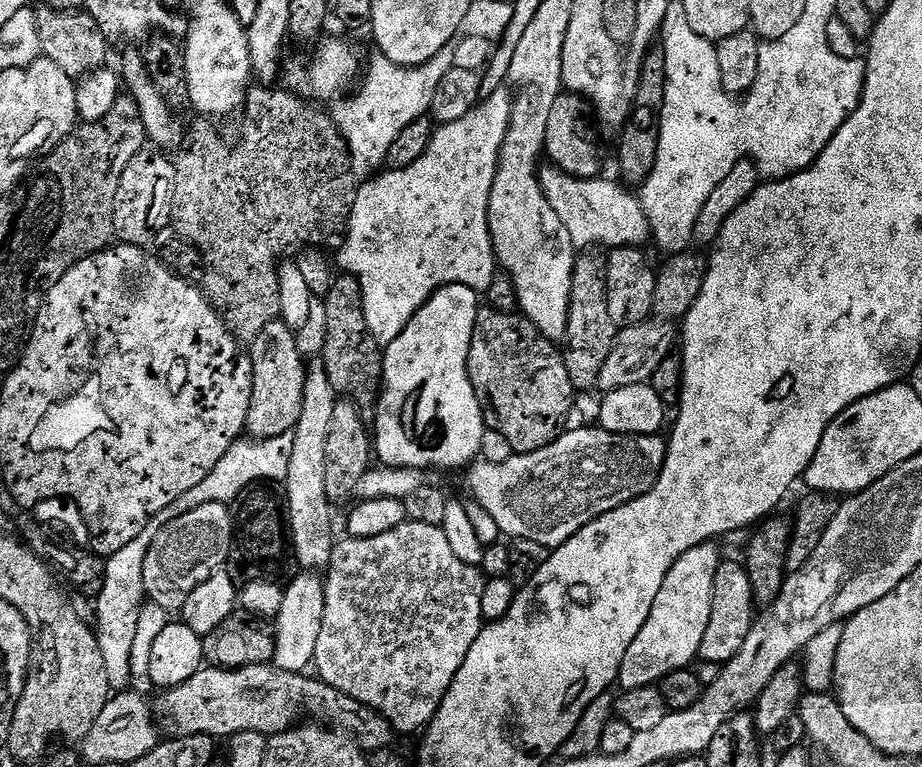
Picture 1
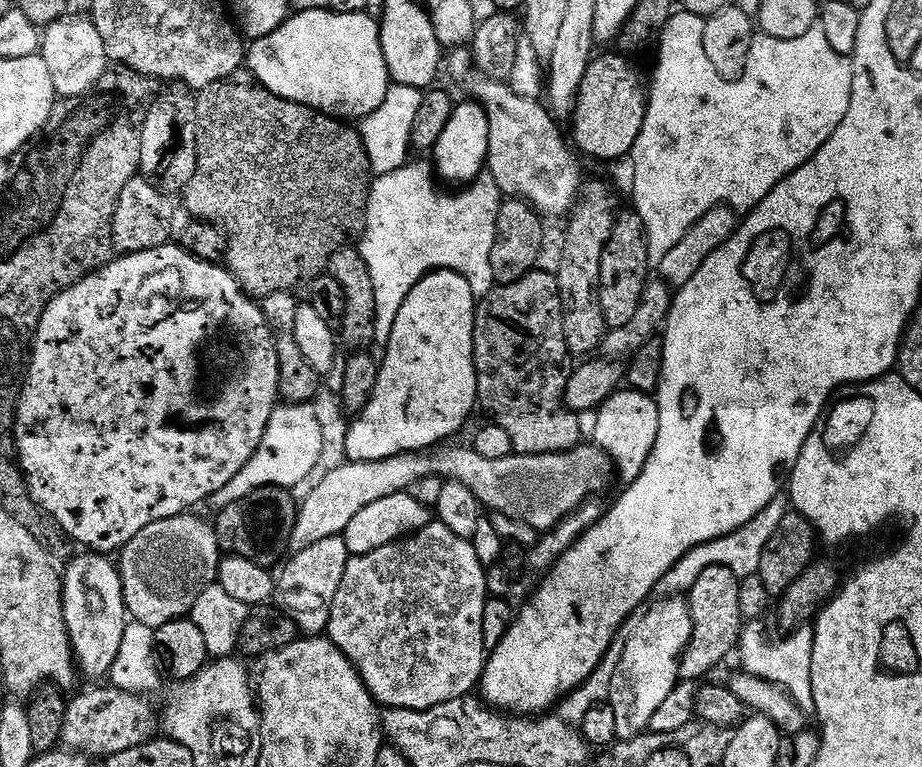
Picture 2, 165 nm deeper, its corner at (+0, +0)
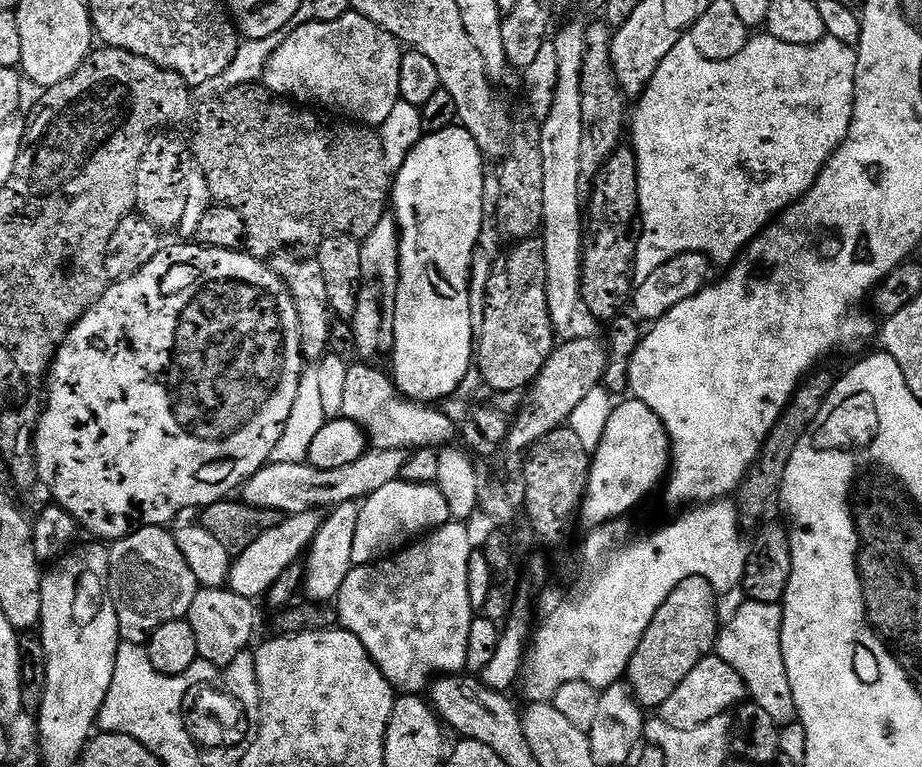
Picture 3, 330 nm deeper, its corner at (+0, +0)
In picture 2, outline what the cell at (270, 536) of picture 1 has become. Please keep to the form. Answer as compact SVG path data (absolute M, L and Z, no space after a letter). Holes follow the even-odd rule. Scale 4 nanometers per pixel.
M259 488L254 490L254 494L246 494L246 506L250 518L240 500L230 502L232 518L222 518L224 538L220 543L221 553L246 558L269 570L275 569L275 564L279 565L285 559L284 551L286 553L289 551L292 541L292 531L298 511L297 497L292 496L295 495L286 488Z

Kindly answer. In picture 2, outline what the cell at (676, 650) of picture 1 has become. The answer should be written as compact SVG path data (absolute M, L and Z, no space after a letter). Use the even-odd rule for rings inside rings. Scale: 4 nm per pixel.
M664 598L661 601L657 608L645 611L639 617L640 625L622 644L614 678L610 678L606 703L614 710L616 738L620 742L633 740L649 731L650 718L654 718L658 706L666 702L670 690L674 690L680 680L680 659L692 637L692 611L684 598Z

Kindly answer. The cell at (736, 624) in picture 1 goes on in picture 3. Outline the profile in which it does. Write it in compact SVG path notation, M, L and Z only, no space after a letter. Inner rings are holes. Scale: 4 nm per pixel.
M701 576L686 578L686 582L678 582L674 590L670 590L670 598L658 606L650 626L646 626L646 634L642 634L642 642L632 655L628 664L626 684L635 700L645 709L658 710L674 690L702 662L713 655L717 636L722 627L722 617L716 613L718 593L712 584Z

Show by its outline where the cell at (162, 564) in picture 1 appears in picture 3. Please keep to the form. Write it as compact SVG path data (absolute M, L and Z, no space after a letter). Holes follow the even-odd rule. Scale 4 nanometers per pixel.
M164 526L137 527L129 536L115 541L108 548L108 595L112 597L118 614L121 641L143 645L149 636L166 626L166 622L185 619L194 602L198 591L194 570L190 570L190 562L186 562L182 550L178 550L175 535L168 531Z

